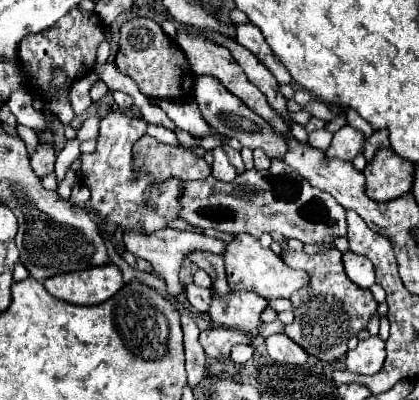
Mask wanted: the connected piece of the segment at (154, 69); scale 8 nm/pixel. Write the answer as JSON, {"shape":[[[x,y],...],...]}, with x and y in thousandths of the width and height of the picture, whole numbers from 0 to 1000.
{"shape":[[[322,43],[289,63],[279,173],[308,188],[351,243],[437,248],[461,238],[461,183],[432,118],[389,83],[384,63],[356,43]]]}

